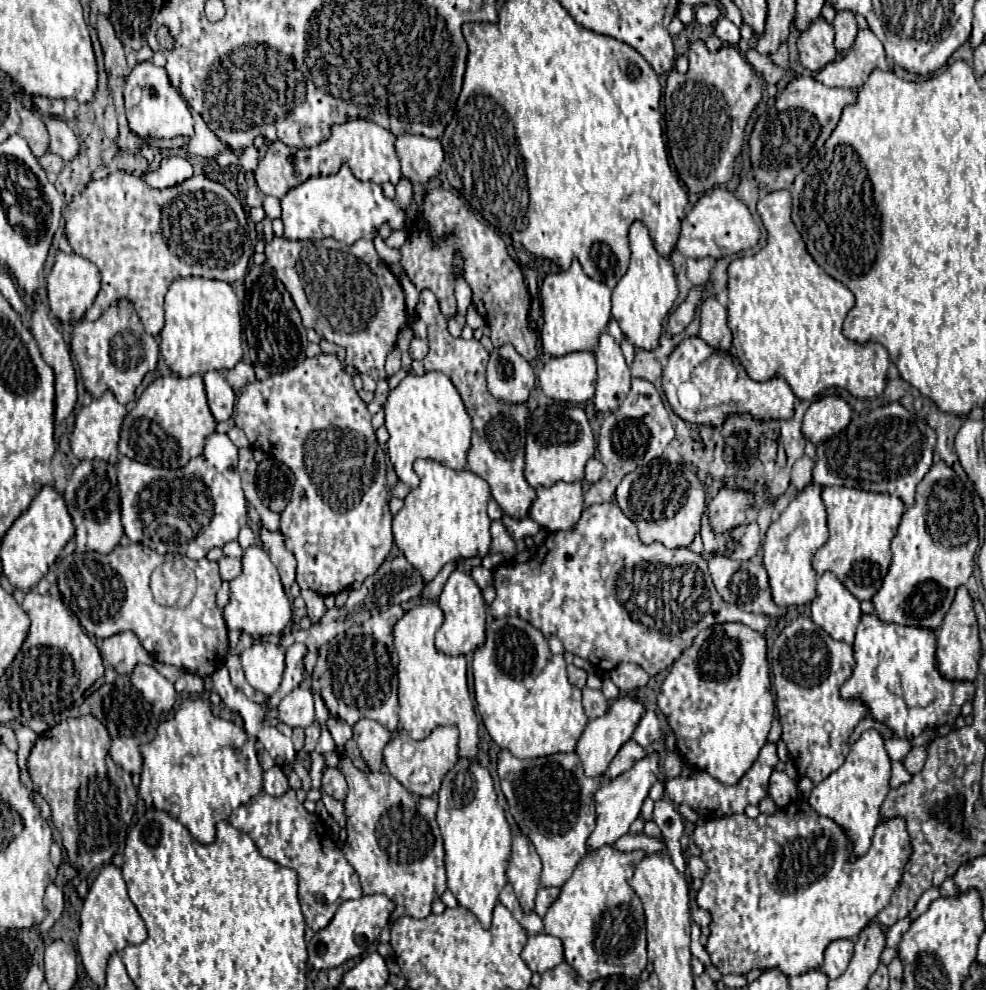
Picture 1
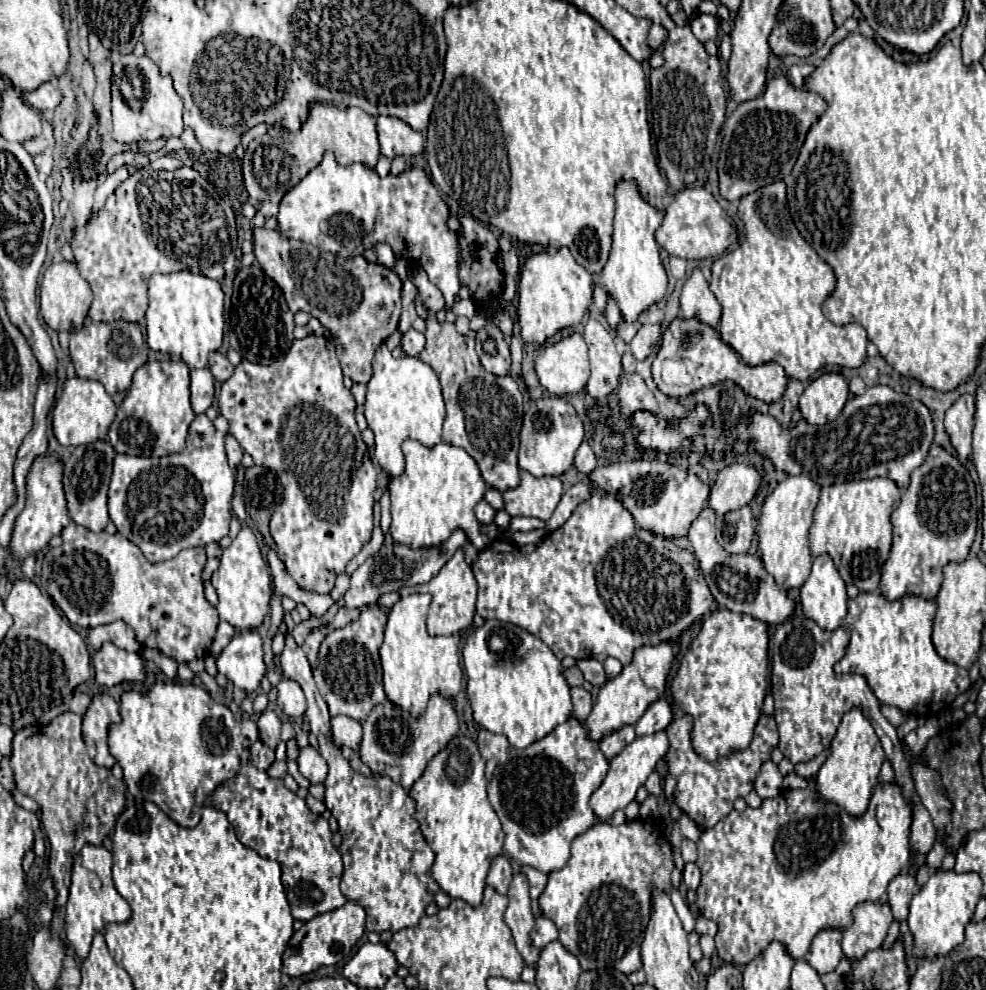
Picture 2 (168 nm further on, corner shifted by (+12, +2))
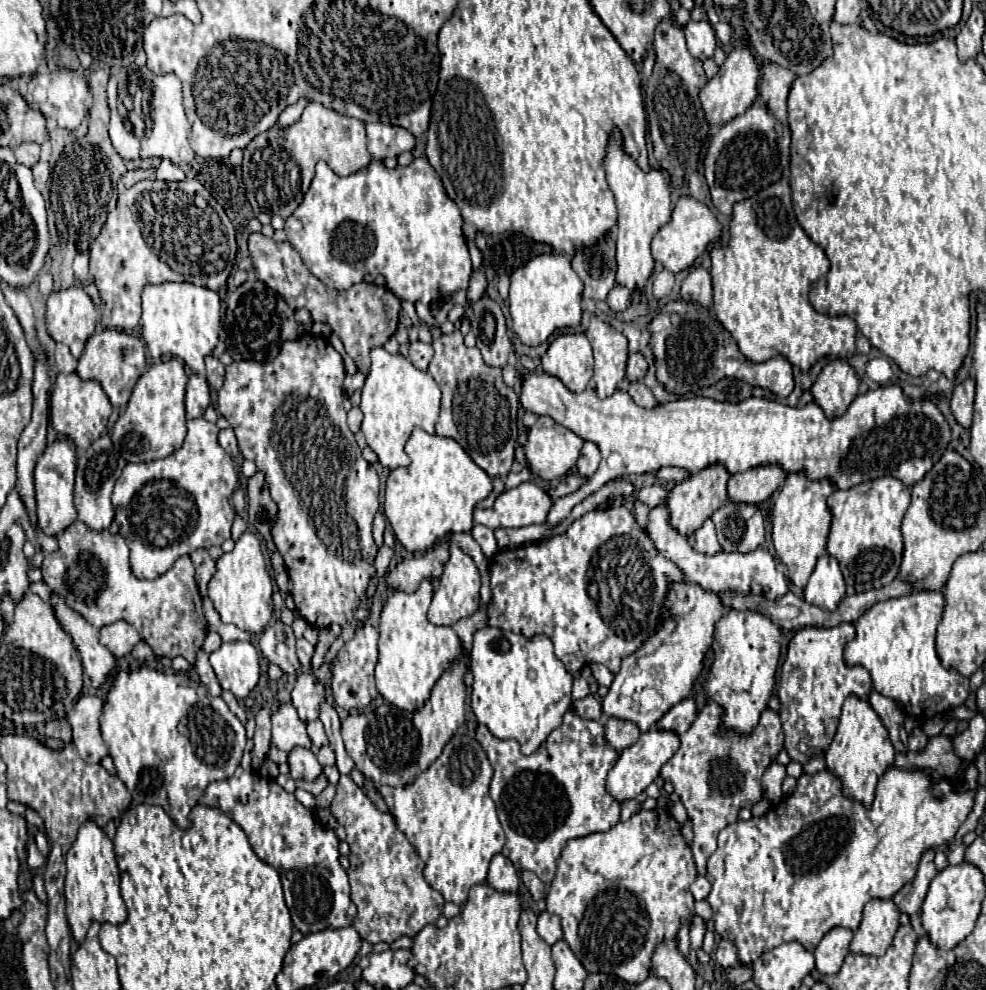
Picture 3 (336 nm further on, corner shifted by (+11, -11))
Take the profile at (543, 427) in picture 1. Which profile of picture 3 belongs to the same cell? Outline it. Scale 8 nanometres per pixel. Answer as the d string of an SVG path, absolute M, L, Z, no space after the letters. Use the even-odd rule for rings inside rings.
M543 415L537 419L537 423L531 427L529 431L529 439L525 443L525 457L527 457L527 467L531 469L533 475L537 475L543 481L555 481L565 477L577 463L581 447L583 447L583 439L579 435L575 435L573 431L569 431L567 427L561 427L559 423L555 423L553 419L549 419L549 415Z

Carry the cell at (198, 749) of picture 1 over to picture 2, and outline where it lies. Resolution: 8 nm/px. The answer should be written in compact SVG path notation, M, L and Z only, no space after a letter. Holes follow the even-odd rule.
M154 682L148 692L126 690L120 696L120 722L108 728L108 746L116 762L124 770L124 782L130 792L140 792L144 800L154 802L180 826L196 826L200 822L200 806L206 796L224 778L232 778L240 768L240 752L244 750L240 722L228 706L218 704L200 684L194 682Z

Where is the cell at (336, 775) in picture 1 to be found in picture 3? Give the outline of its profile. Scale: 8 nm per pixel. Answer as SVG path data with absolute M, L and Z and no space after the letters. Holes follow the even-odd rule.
M295 747L289 753L289 769L291 769L293 779L303 779L303 781L313 781L323 771L317 757L309 749L303 749L303 747Z

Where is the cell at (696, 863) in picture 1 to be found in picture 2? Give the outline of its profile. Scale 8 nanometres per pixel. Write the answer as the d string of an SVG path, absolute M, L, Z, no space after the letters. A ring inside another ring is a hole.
M686 864L682 878L684 878L684 884L688 886L688 890L696 890L700 884L700 868L696 864Z

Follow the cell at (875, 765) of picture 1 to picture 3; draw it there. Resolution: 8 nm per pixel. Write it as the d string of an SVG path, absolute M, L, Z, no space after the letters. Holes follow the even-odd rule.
M849 697L843 705L841 721L837 727L837 735L831 743L831 747L825 753L827 769L841 779L843 795L863 803L867 809L873 803L873 793L877 787L879 777L893 765L895 749L889 741L887 729L883 727L877 713L871 709L867 701L861 701L857 697Z

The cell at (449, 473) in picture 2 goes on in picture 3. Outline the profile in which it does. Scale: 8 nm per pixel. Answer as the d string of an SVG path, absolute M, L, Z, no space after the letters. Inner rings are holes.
M415 431L405 445L405 453L411 459L409 467L401 467L391 471L385 487L385 507L383 513L391 523L395 539L407 551L427 551L447 533L471 533L473 527L473 509L491 493L493 485L489 475L479 469L471 457L463 451L459 443L453 439L443 439L437 435L427 435L423 431Z

